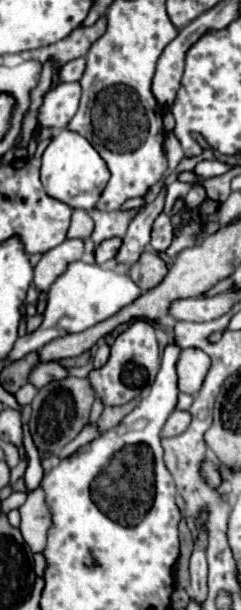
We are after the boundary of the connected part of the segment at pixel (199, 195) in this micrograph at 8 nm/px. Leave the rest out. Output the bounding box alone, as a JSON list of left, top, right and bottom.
[184,186,207,209]

